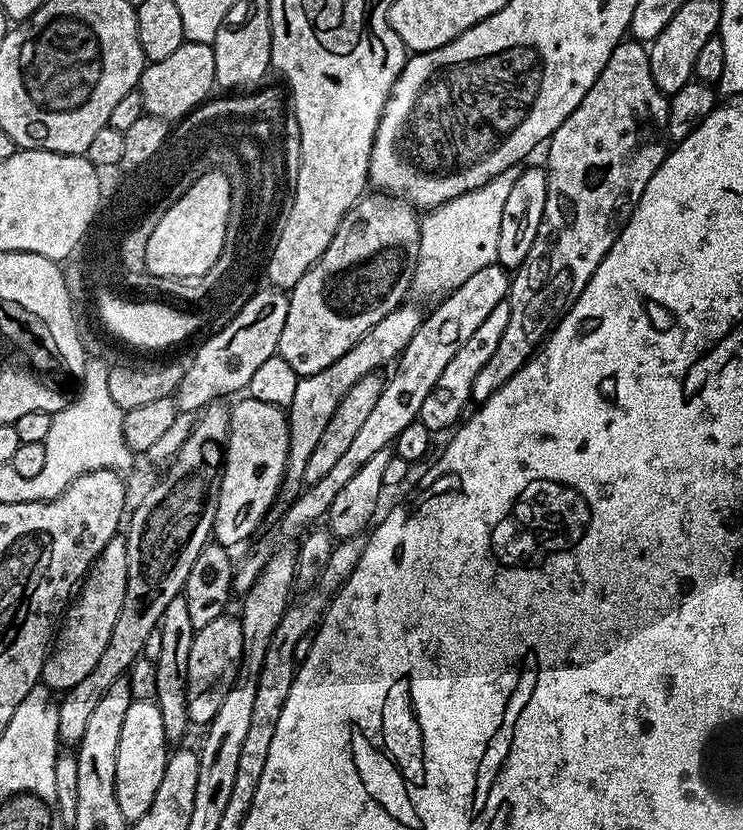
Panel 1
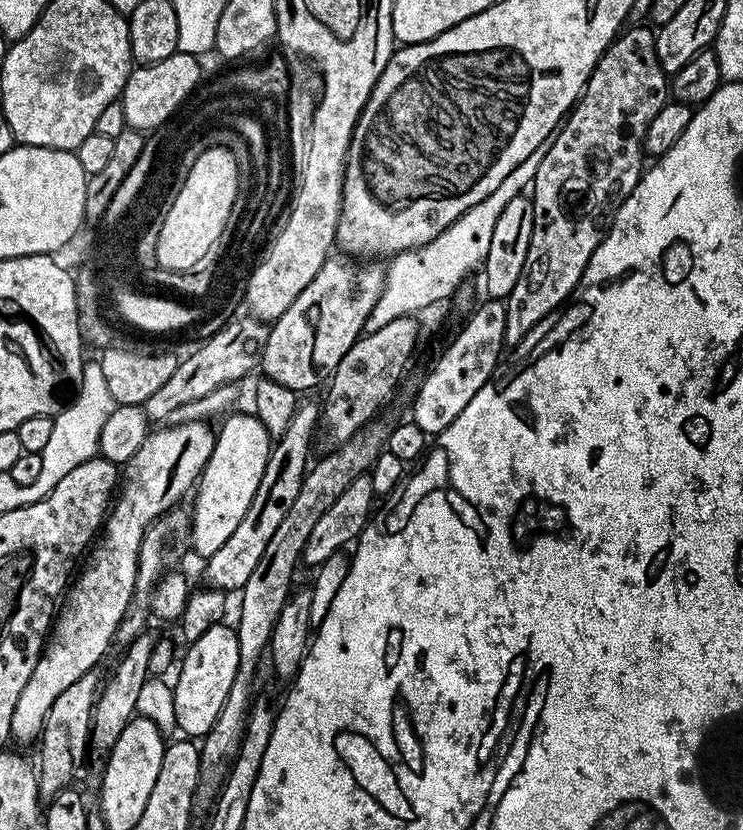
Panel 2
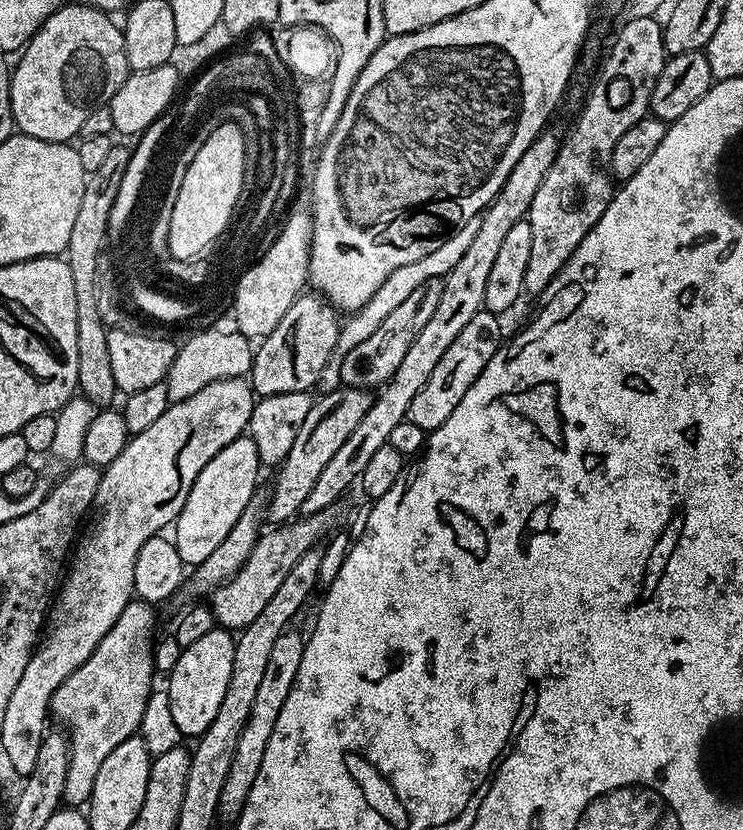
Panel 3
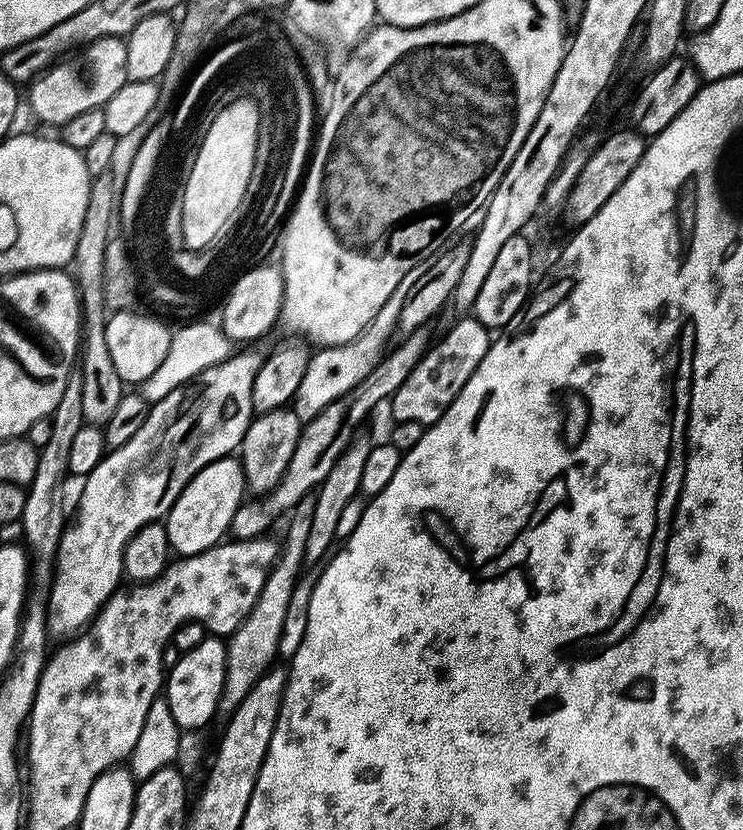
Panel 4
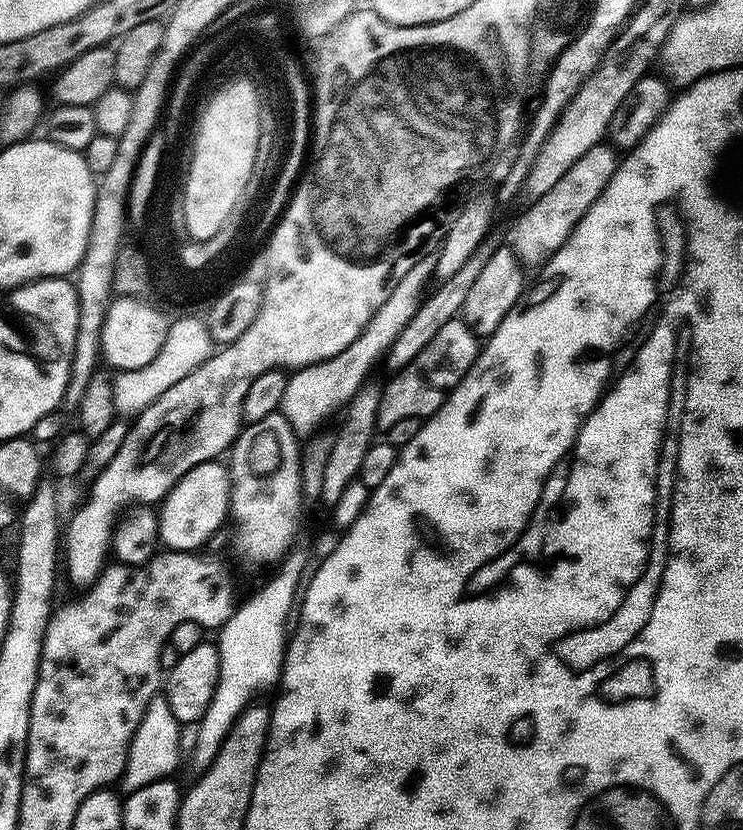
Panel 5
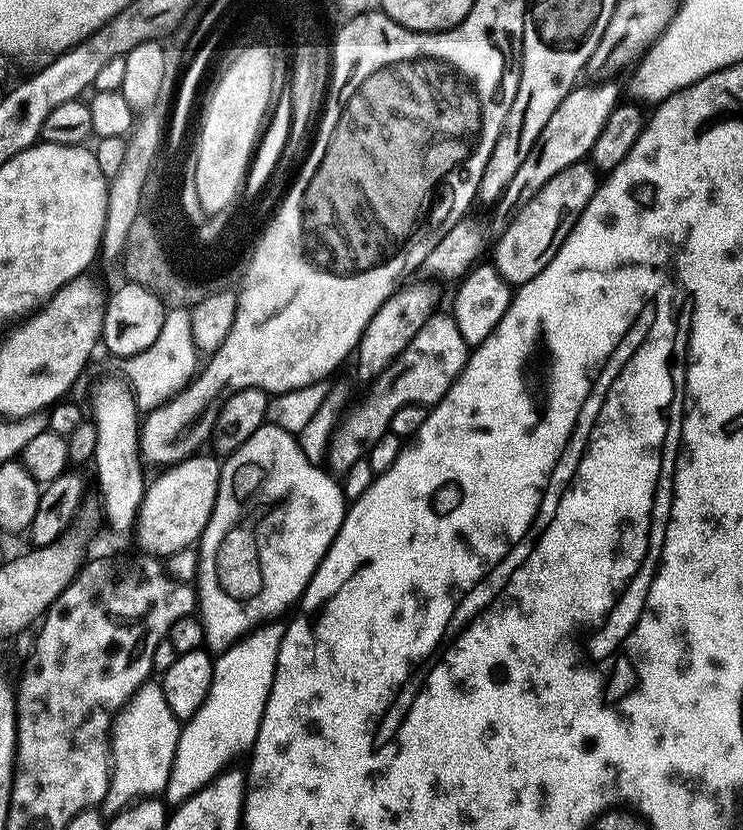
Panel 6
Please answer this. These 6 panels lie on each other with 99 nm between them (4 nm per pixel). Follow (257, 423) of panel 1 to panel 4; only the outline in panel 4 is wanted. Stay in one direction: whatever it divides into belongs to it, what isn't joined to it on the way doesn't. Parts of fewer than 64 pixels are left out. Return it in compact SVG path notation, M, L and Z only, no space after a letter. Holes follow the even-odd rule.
M224 456L208 464L178 494L174 506L166 517L168 541L171 551L180 556L193 556L207 548L221 543L231 526L231 519L240 504L246 500L244 468L239 459Z

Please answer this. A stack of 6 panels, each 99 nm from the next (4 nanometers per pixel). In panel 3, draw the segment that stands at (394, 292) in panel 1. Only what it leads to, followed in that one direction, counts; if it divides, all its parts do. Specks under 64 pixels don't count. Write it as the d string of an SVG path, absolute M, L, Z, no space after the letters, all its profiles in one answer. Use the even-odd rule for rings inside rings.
M301 294L286 310L282 322L259 341L252 357L250 383L257 397L294 394L315 389L324 367L334 359L342 327L337 309L319 295Z

